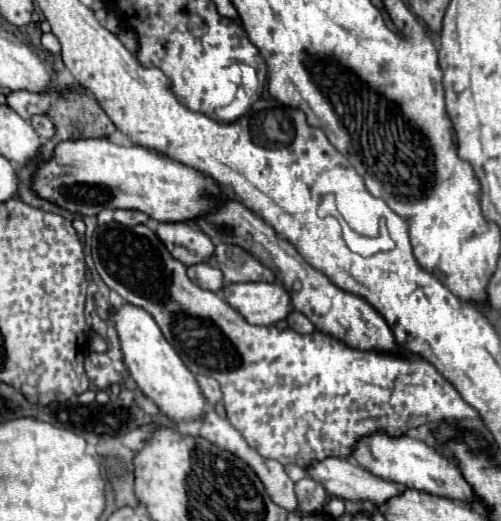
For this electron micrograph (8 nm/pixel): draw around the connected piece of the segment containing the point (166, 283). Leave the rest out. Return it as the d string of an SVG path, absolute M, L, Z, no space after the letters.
M109 222L97 226L91 240L91 252L103 282L129 304L147 310L155 318L165 340L177 350L183 364L193 374L205 374L219 382L229 424L237 428L247 444L263 458L305 468L311 460L323 460L327 456L349 458L359 438L381 428L389 436L401 436L409 428L425 422L437 424L441 420L461 422L479 418L479 412L459 396L455 386L445 380L433 364L417 354L357 350L317 330L299 334L289 328L279 330L277 326L249 324L219 294L193 284L187 276L187 268L175 260L155 232L143 224L123 226Z

